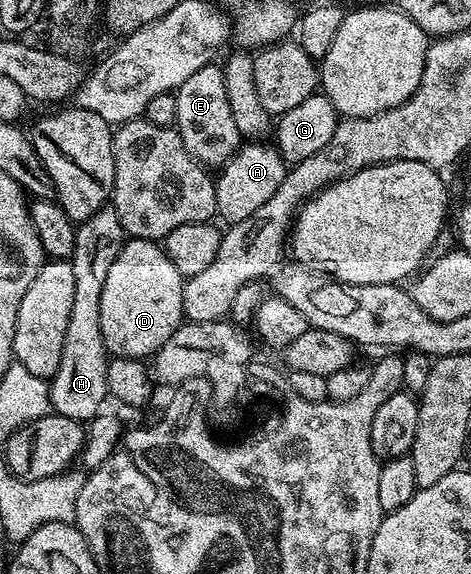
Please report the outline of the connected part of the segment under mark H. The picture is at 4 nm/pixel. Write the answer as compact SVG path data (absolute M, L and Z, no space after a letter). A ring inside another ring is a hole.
M110 204L89 220L75 226L75 243L69 259L73 268L73 308L69 312L69 325L65 328L65 348L61 352L61 364L49 385L54 413L69 416L81 423L95 418L104 409L103 401L108 401L109 398L109 355L101 336L101 291L105 289L109 268L113 268L113 260L117 260L124 241L123 225L115 207Z

